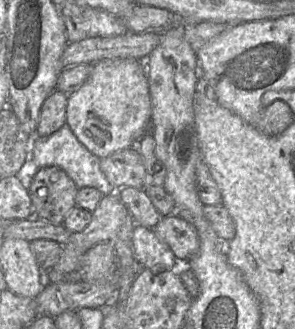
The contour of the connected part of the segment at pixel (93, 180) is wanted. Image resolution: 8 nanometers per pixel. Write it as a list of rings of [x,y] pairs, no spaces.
[[[64,124],[53,134],[47,137],[35,136],[30,142],[29,165],[33,169],[57,166],[63,169],[74,181],[78,189],[93,187],[98,189],[104,196],[113,194],[115,187],[109,183],[100,168],[100,158],[92,154],[75,136],[68,124]]]

